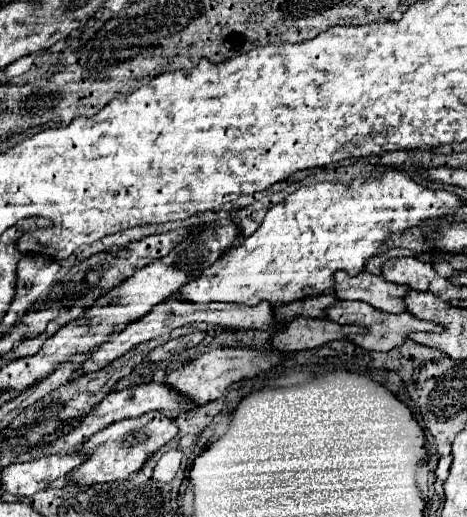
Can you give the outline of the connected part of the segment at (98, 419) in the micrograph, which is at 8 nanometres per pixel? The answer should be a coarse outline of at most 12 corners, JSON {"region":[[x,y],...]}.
{"region":[[157,381],[109,393],[83,423],[31,457],[75,453],[109,423],[195,405]]}

